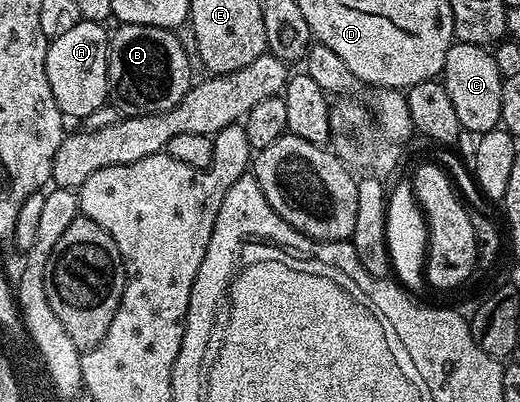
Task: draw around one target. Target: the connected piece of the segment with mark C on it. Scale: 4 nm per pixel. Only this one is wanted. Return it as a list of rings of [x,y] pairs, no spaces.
[[[461,42],[451,44],[440,79],[448,90],[448,98],[452,98],[456,118],[460,118],[460,126],[467,133],[491,132],[493,128],[501,125],[500,92],[504,77],[500,74],[500,70],[496,70],[494,53],[489,47]]]

